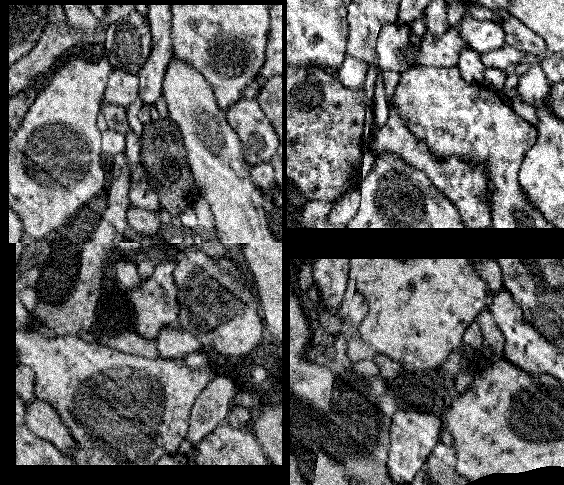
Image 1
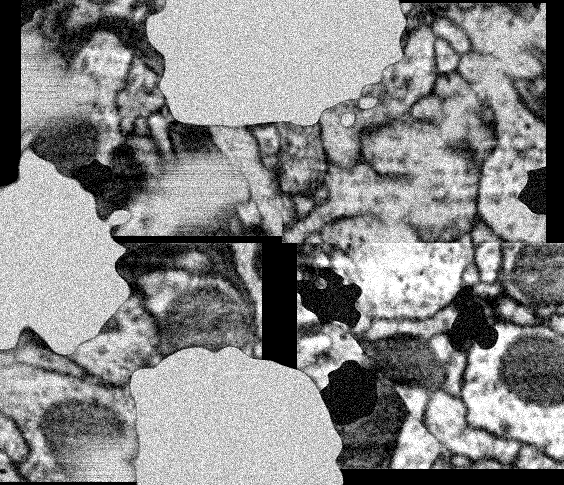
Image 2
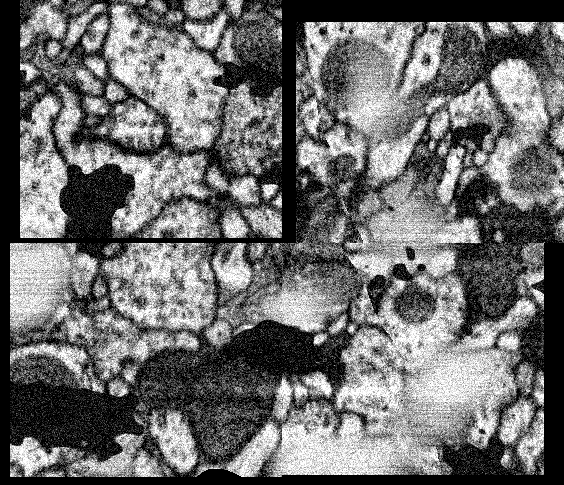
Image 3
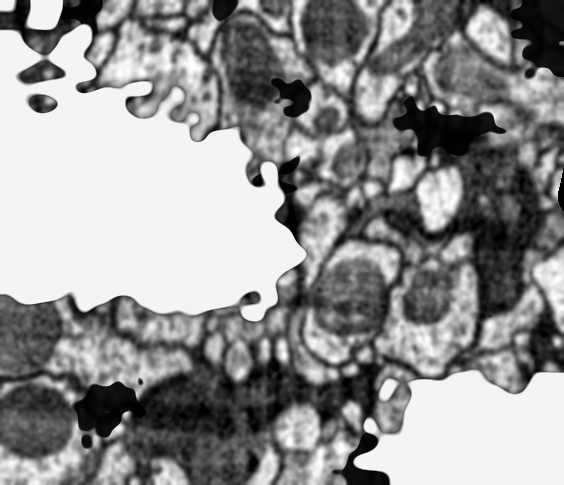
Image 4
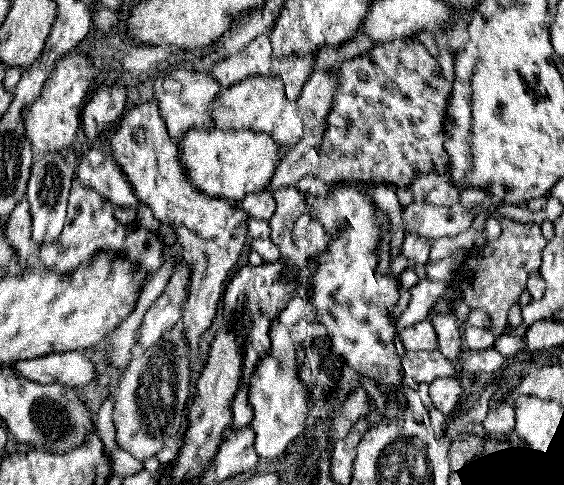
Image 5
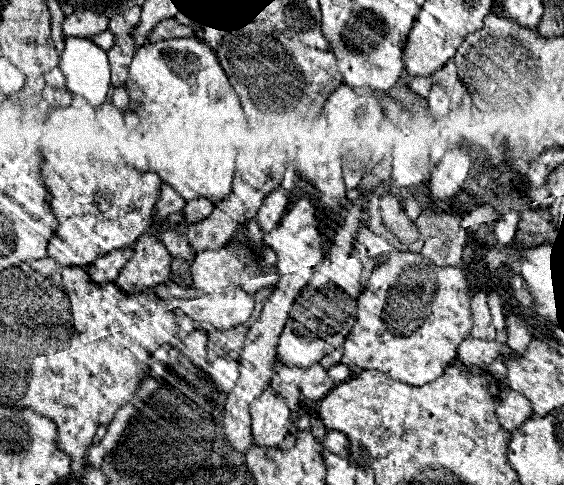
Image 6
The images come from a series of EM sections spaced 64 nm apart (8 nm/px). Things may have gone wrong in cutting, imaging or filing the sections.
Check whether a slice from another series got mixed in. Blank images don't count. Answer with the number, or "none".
5

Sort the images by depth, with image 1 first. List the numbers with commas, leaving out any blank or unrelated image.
1, 2, 3, 4, 6

